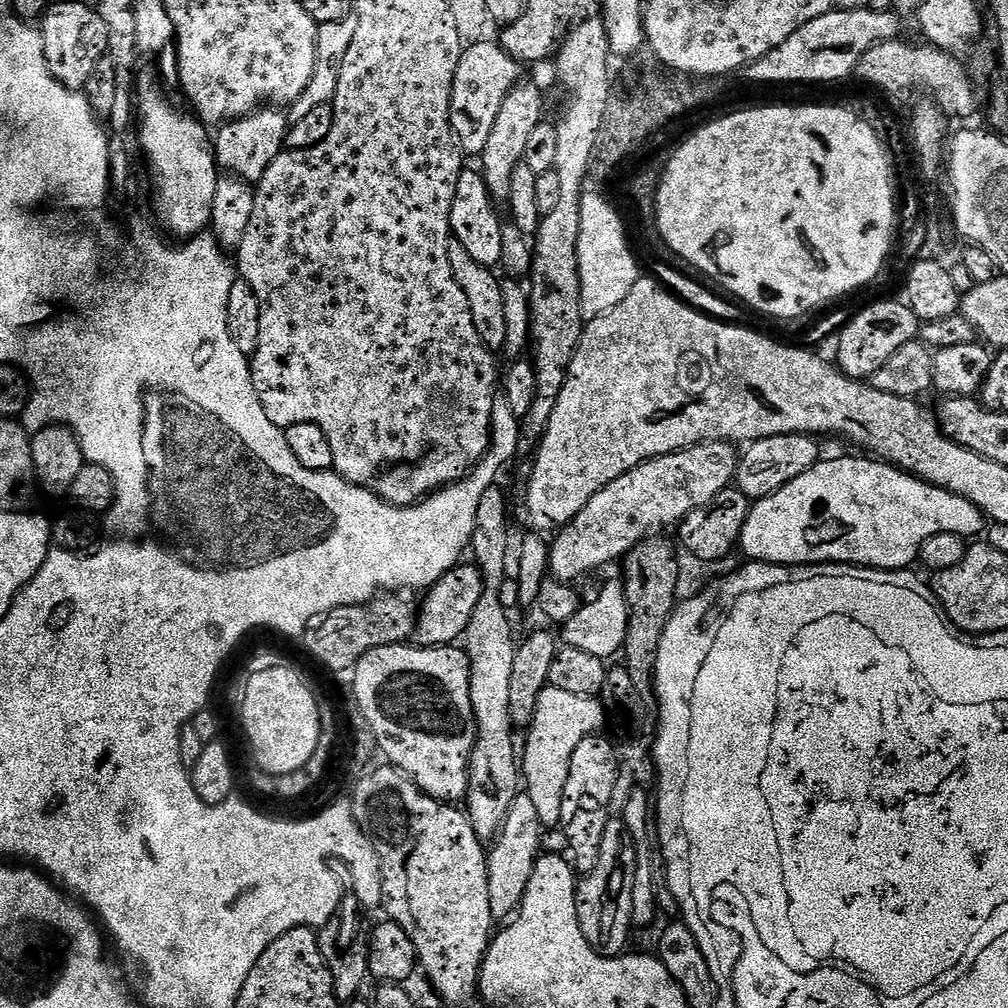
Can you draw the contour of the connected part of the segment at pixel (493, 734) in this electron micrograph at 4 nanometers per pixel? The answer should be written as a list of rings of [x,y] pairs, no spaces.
[[[500,486],[486,490],[478,506],[470,556],[484,576],[484,593],[478,598],[478,606],[474,606],[474,614],[470,614],[468,629],[462,637],[463,647],[472,663],[470,698],[476,719],[476,745],[468,763],[466,815],[478,839],[492,842],[499,837],[513,802],[522,792],[522,764],[518,759],[518,744],[516,748],[512,741],[514,727],[509,701],[510,674],[513,673],[518,640],[512,637],[512,620],[500,601],[504,571],[508,568],[508,500]]]

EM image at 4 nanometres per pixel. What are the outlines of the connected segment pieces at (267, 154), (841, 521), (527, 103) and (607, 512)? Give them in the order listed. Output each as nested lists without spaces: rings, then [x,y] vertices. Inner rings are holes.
[[[264,106],[259,110],[250,113],[248,116],[241,116],[238,120],[229,120],[219,129],[220,132],[214,136],[214,151],[216,163],[225,173],[239,176],[242,180],[258,182],[266,174],[270,162],[278,158],[280,153],[285,151],[288,139],[290,120],[283,111],[272,106]]]
[[[840,456],[837,460],[821,459],[819,464],[815,464],[810,470],[806,470],[806,474],[798,474],[798,478],[794,478],[794,482],[782,486],[782,490],[778,490],[766,498],[755,501],[748,509],[746,526],[742,526],[742,534],[740,535],[738,545],[739,551],[741,553],[744,551],[748,555],[746,557],[749,561],[756,561],[758,563],[781,565],[841,564],[869,569],[908,570],[913,567],[912,563],[915,562],[916,564],[921,559],[924,543],[928,539],[940,534],[954,534],[963,538],[971,538],[970,536],[976,536],[980,531],[981,535],[985,531],[986,517],[978,506],[974,506],[974,502],[970,502],[966,498],[962,498],[945,488],[927,484],[919,476],[914,476],[911,472],[905,472],[903,468],[893,466],[879,458],[864,459],[868,460],[859,460],[856,456]]]
[[[518,83],[502,102],[494,128],[490,132],[490,138],[486,141],[485,149],[478,155],[478,161],[480,161],[478,168],[484,177],[493,201],[508,202],[510,200],[514,172],[520,164],[525,163],[524,155],[526,154],[526,146],[529,145],[530,134],[545,119],[545,116],[544,96],[536,84]]]
[[[711,440],[684,448],[681,452],[671,452],[639,464],[634,470],[620,475],[612,483],[588,500],[587,505],[556,535],[549,547],[549,573],[553,579],[570,584],[580,576],[600,568],[616,559],[623,559],[641,540],[653,535],[655,528],[668,528],[679,525],[680,521],[694,510],[707,508],[735,481],[738,452],[726,440]]]

